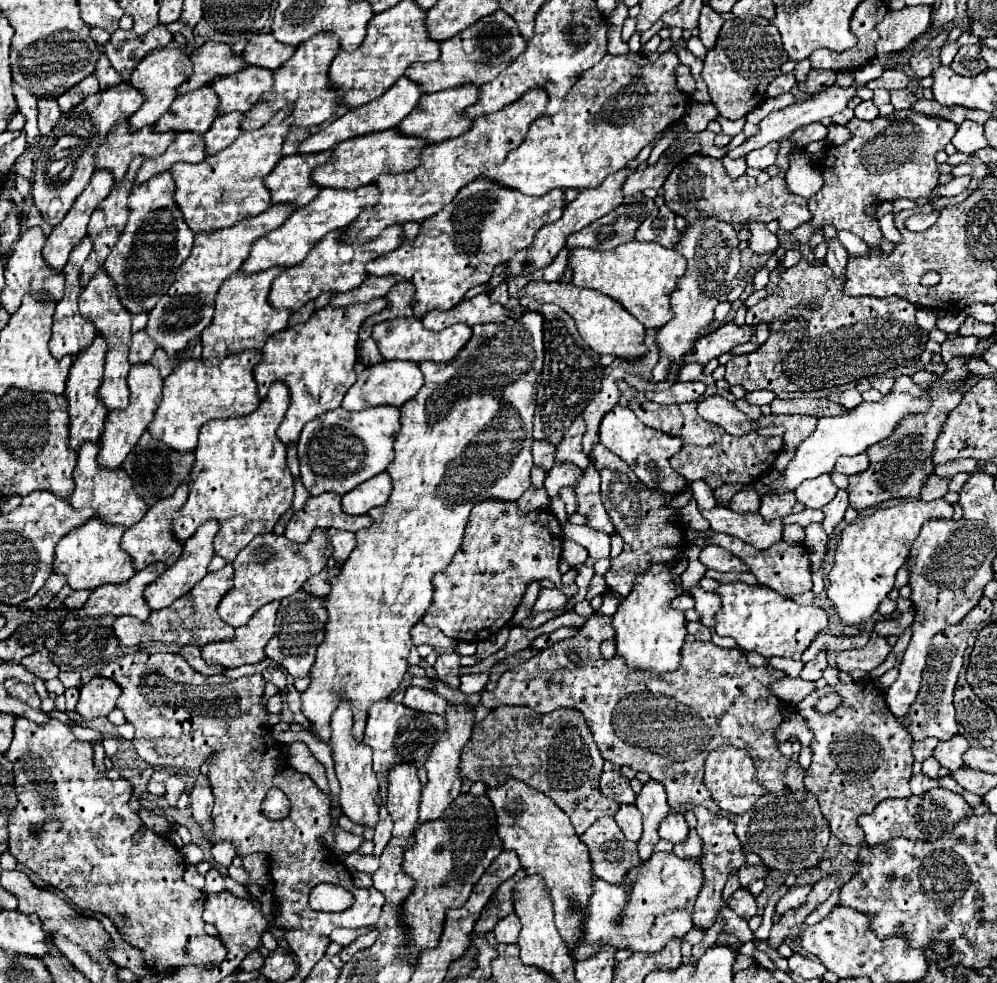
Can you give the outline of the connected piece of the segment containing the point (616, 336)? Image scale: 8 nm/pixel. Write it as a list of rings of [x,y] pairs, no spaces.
[[[529,282],[523,290],[512,297],[520,299],[523,296],[530,296],[541,302],[553,302],[561,310],[565,310],[575,320],[581,338],[597,354],[615,354],[619,358],[623,356],[639,358],[647,354],[647,348],[643,344],[645,326],[641,326],[641,322],[635,320],[635,316],[631,316],[625,308],[621,308],[621,304],[617,304],[613,298],[605,296],[603,292],[577,288],[573,284],[561,284],[561,282]]]

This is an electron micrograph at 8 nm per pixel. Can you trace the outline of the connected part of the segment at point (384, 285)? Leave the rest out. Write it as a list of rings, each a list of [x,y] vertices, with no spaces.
[[[367,276],[359,288],[349,290],[347,294],[335,294],[329,300],[329,306],[345,308],[345,306],[355,304],[355,302],[369,302],[373,298],[383,298],[395,282],[397,280],[393,276]]]

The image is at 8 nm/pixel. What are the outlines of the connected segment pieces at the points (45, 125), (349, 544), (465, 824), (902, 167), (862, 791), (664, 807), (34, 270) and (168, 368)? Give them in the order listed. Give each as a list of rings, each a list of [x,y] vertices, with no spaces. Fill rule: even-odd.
[[[41,98],[39,100],[39,132],[45,136],[53,130],[53,126],[59,122],[61,110],[57,100],[53,98]]]
[[[329,528],[327,534],[331,536],[331,542],[333,542],[333,558],[335,562],[339,564],[345,564],[345,560],[349,558],[349,554],[353,552],[357,540],[355,540],[355,534],[353,532],[343,532],[343,530],[335,530],[335,528]]]
[[[461,794],[437,824],[425,824],[417,832],[417,846],[403,856],[403,872],[415,880],[413,892],[401,904],[401,924],[411,932],[409,952],[403,960],[417,966],[423,950],[437,948],[447,910],[461,908],[467,902],[473,886],[501,850],[503,842],[497,836],[495,808],[485,794]]]
[[[913,110],[893,112],[871,122],[853,118],[847,128],[853,132],[853,138],[843,146],[827,148],[827,154],[817,160],[823,166],[825,184],[815,196],[809,198],[813,220],[791,232],[793,238],[801,244],[809,242],[815,228],[831,222],[835,228],[857,234],[869,246],[879,246],[879,240],[883,240],[879,222],[877,218],[869,218],[865,214],[865,208],[887,200],[891,202],[895,198],[929,198],[939,180],[935,154],[943,150],[957,132],[957,126],[953,122],[931,118]]]
[[[873,680],[837,684],[837,688],[827,685],[805,696],[797,708],[809,730],[815,734],[809,744],[813,750],[813,762],[805,772],[805,788],[817,796],[831,834],[843,844],[859,846],[865,842],[865,834],[857,826],[861,814],[871,814],[883,800],[911,796],[913,738],[889,712],[885,692]],[[833,690],[841,694],[843,704],[831,714],[815,712],[815,702]]]
[[[651,780],[643,786],[641,794],[637,796],[635,806],[643,814],[643,836],[637,844],[637,852],[639,852],[639,858],[643,864],[651,858],[653,846],[659,842],[657,826],[661,820],[665,820],[665,816],[669,814],[671,808],[665,800],[665,788],[661,788],[661,784],[657,784],[655,780]]]
[[[39,226],[29,228],[21,234],[21,238],[13,244],[13,252],[5,266],[5,288],[1,292],[1,306],[13,314],[21,306],[21,298],[25,294],[37,294],[39,300],[51,300],[59,302],[63,298],[63,272],[61,276],[53,276],[53,272],[45,272],[45,262],[41,260],[41,250],[45,244],[45,236]]]
[[[161,348],[155,350],[155,354],[153,354],[153,358],[151,358],[151,364],[161,372],[161,378],[167,378],[167,376],[175,370],[175,364],[177,364],[177,362],[179,362],[179,358],[169,360],[169,356],[165,356],[165,352],[161,352]]]

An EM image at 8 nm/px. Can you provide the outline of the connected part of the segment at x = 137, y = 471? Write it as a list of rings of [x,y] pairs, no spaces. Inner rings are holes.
[[[145,432],[137,442],[137,446],[133,448],[133,452],[123,462],[123,470],[133,480],[133,488],[137,490],[137,496],[151,508],[155,502],[171,496],[177,490],[177,486],[189,478],[193,462],[195,462],[193,452],[185,452],[185,454],[169,452],[169,448],[165,448],[163,444],[157,444],[157,440],[153,440],[153,436]]]

